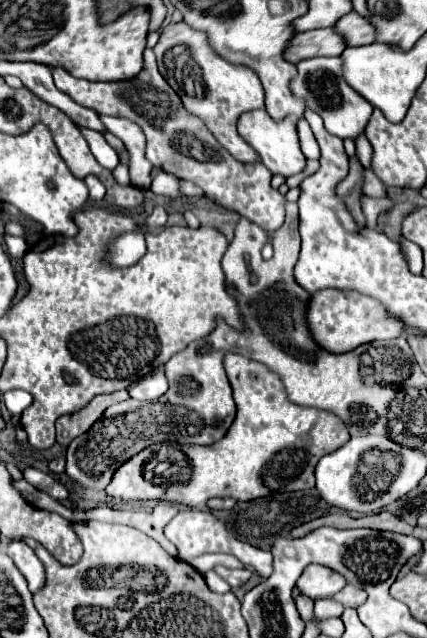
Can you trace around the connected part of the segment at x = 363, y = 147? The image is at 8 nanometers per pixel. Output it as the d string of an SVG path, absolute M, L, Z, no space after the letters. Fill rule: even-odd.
M366 133L356 139L356 155L358 155L358 159L360 159L360 163L362 163L364 167L370 167L372 149L370 149L370 143L366 141Z

